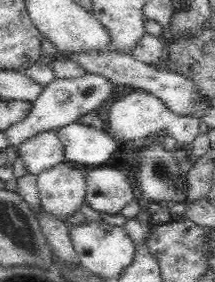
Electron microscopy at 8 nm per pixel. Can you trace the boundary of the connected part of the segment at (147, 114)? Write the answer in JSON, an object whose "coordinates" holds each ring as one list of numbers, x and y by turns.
{"coordinates":[[134,91,112,103,108,112,108,132,114,140,124,144,138,143,155,134,167,133,176,139,177,147,188,148,190,154,192,143,199,134,199,118,178,116,168,110,168,107,152,95,143,91]]}

